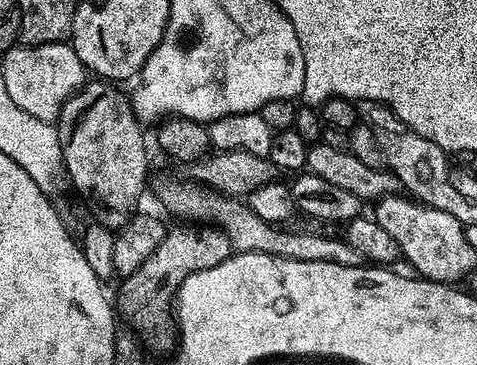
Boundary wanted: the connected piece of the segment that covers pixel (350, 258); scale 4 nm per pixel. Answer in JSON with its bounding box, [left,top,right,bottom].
[159,184,364,267]

